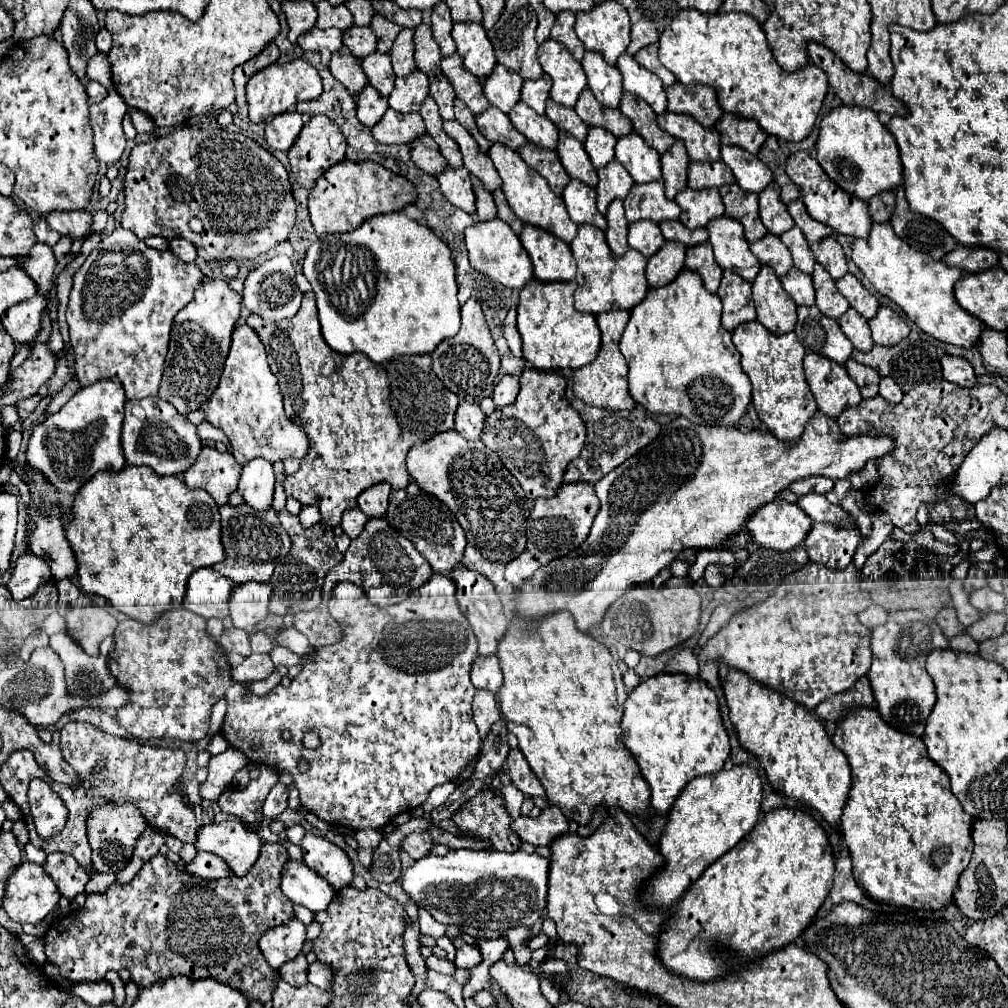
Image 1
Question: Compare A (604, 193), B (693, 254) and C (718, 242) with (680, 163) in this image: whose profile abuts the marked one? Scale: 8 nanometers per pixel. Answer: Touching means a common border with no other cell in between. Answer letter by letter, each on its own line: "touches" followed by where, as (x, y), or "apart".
A: apart
B: apart
C: apart

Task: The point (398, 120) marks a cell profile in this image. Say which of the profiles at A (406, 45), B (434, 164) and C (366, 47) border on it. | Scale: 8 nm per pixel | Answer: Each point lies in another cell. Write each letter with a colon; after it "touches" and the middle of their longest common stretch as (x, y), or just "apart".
A: apart
B: touches (415, 138)
C: apart

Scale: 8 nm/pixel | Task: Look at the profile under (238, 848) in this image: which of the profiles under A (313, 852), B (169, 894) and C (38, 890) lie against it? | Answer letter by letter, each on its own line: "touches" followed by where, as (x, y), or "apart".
A: apart
B: touches (252, 866)
C: apart

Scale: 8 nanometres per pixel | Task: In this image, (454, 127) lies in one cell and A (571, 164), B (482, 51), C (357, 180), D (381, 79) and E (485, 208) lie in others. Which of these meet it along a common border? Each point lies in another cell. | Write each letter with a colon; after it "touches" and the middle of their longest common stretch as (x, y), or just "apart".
A: apart
B: apart
C: apart
D: apart
E: touches (481, 182)

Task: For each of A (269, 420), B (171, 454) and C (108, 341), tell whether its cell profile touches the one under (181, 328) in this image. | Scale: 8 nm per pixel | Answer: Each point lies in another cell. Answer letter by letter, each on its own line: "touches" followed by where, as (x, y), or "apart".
A: touches (223, 368)
B: touches (172, 405)
C: touches (170, 335)

